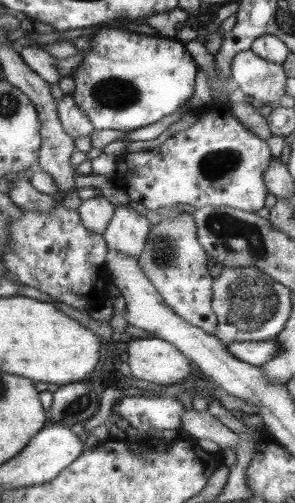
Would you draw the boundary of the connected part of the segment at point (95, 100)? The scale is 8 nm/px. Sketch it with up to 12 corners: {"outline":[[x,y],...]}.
{"outline":[[92,35],[71,73],[96,130],[130,132],[194,95],[175,37]]}

